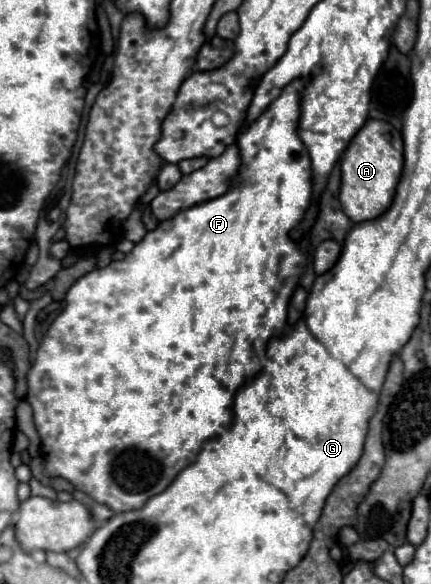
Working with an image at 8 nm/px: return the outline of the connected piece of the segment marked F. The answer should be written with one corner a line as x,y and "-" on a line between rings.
305,80
291,82
281,96
263,112
263,116
251,122
239,136
237,146
241,150
241,170
237,178
231,182
231,188
209,202
197,204
189,210
179,212
175,218
165,220
157,226
157,230
149,232
123,260
111,262
107,268
95,268
89,274
81,276
67,290
67,306
55,318
45,338
39,344
35,362
27,372
27,396
25,400
33,408
33,420
37,426
39,420
39,438
41,438
41,456
45,464
45,474
49,478
61,476
69,480
77,490
89,494
95,502
109,506
113,512
129,512
139,510
153,494
159,494
173,482
173,478
189,466
201,452
219,450
227,442
227,430
233,420
233,398
235,392
243,386
249,376
255,376
261,370
259,356
265,354
267,340
285,330
287,324
287,302
305,270
305,242
295,244
289,240
289,230
293,230
305,210
311,206
311,162
309,154
297,136
297,120
299,120
299,104
301,90

